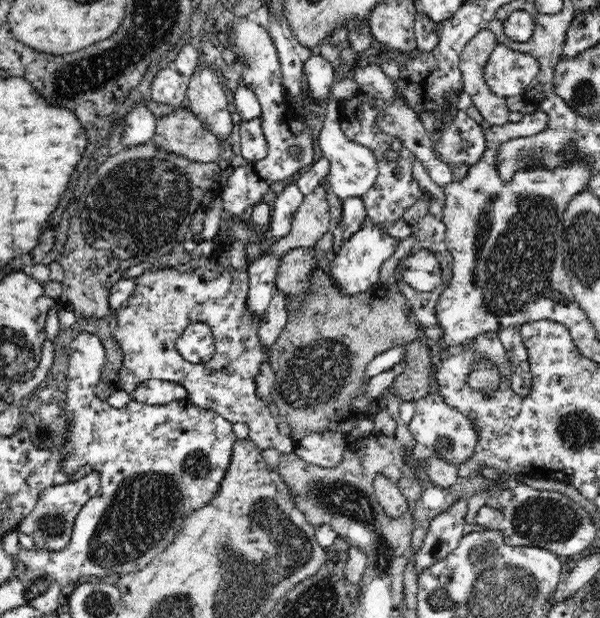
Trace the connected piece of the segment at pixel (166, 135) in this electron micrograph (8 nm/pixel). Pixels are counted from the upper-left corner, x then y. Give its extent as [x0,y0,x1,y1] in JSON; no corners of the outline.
[151,108,226,164]

